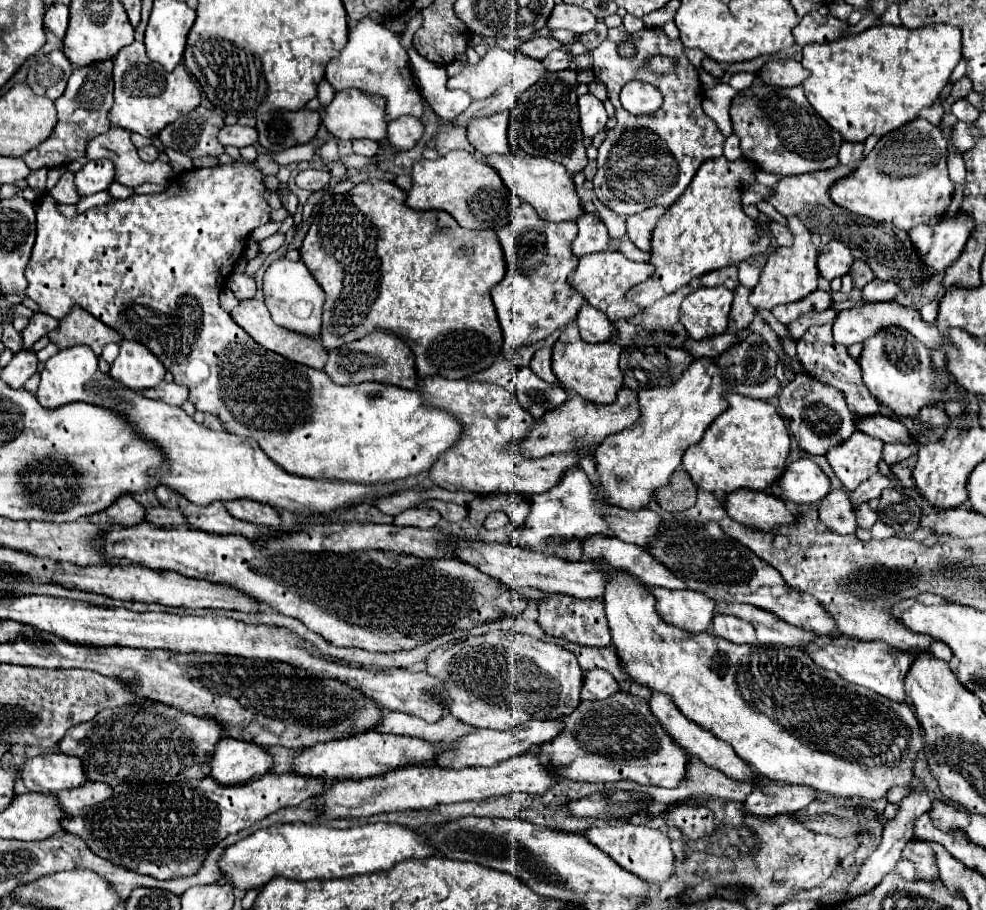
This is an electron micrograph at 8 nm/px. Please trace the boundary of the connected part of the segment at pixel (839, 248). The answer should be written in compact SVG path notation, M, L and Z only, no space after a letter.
M832 239L822 247L816 267L818 267L820 275L824 275L830 281L834 277L844 277L846 273L850 273L852 263L854 263L854 257L852 257L850 249L846 245L842 245L840 241Z

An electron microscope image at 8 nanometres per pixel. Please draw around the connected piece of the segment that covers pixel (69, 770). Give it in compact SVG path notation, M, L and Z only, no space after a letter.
M46 753L28 759L20 769L20 777L28 787L28 791L38 791L38 793L56 793L60 789L80 787L86 781L86 775L82 771L82 761L64 753Z

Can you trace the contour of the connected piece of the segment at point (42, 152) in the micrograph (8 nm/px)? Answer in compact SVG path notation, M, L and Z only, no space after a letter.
M106 59L72 69L64 95L54 101L58 111L58 125L54 133L42 145L34 147L30 153L22 157L30 169L40 169L40 167L52 169L58 167L58 161L68 165L74 159L84 157L88 141L100 133L106 133L112 127L112 123L108 121L108 111L112 107L112 91L114 91L112 67L114 59Z

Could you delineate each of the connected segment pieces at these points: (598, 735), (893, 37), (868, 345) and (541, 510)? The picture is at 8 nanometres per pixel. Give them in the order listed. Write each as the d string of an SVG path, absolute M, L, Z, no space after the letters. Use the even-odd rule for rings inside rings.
M618 691L606 701L580 701L574 713L562 717L562 723L560 737L538 745L540 763L550 775L588 783L628 779L638 785L658 787L678 787L688 775L690 757L664 731L648 703L640 697Z
M874 25L838 41L804 45L800 63L812 75L802 87L810 105L844 141L864 143L870 135L882 137L916 119L920 109L930 105L950 81L960 57L960 29L954 25L920 27L914 31Z
M890 327L864 341L862 355L858 359L864 383L880 405L886 405L896 417L918 417L926 405L944 405L946 389L950 387L950 375L944 369L932 369L928 349L910 337L904 329Z
M570 469L556 487L532 497L532 513L526 517L524 529L518 535L518 545L522 547L530 545L534 551L558 555L568 561L580 561L582 559L580 541L590 535L608 533L620 541L636 543L644 547L658 529L660 529L660 517L656 517L656 513L652 513L650 509L628 511L628 509L618 509L614 505L608 505L606 501L602 501L602 497L598 497L596 489L590 485L582 469ZM554 537L564 539L564 545L560 547L546 545L546 541Z

